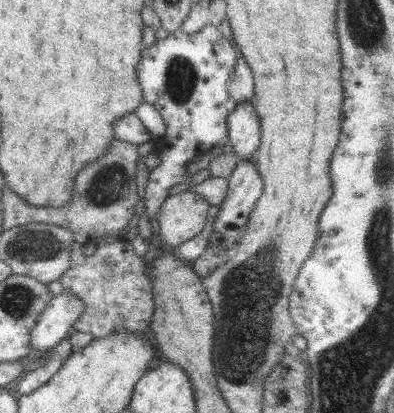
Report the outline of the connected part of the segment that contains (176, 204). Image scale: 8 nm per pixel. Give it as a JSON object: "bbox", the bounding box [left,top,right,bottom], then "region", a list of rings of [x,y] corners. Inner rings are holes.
{"bbox":[156,190,210,249],"region":[[[190,190],[168,196],[156,217],[162,245],[173,249],[199,235],[206,225],[209,207],[210,204],[205,199]]]}

